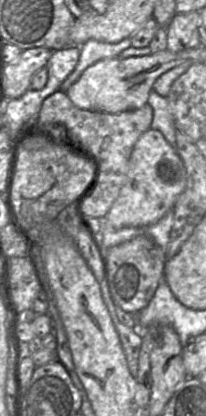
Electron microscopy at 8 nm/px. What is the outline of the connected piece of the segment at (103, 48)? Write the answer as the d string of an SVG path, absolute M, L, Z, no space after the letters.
M130 38L117 43L106 43L97 40L88 40L80 46L80 57L74 70L61 84L59 90L66 90L74 84L86 68L105 58L115 58L126 48L132 46Z

